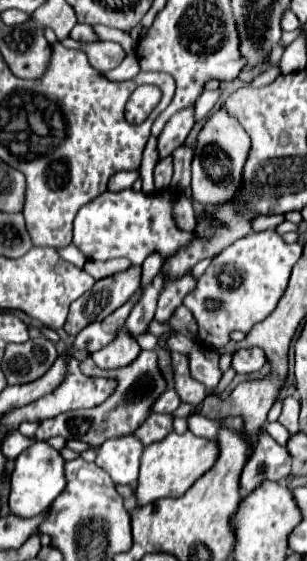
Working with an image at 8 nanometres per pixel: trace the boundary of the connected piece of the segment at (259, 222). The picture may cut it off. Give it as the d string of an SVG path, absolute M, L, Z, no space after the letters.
M256 215L250 221L250 225L252 225L252 231L266 231L266 229L274 229L282 221L284 221L284 215Z

